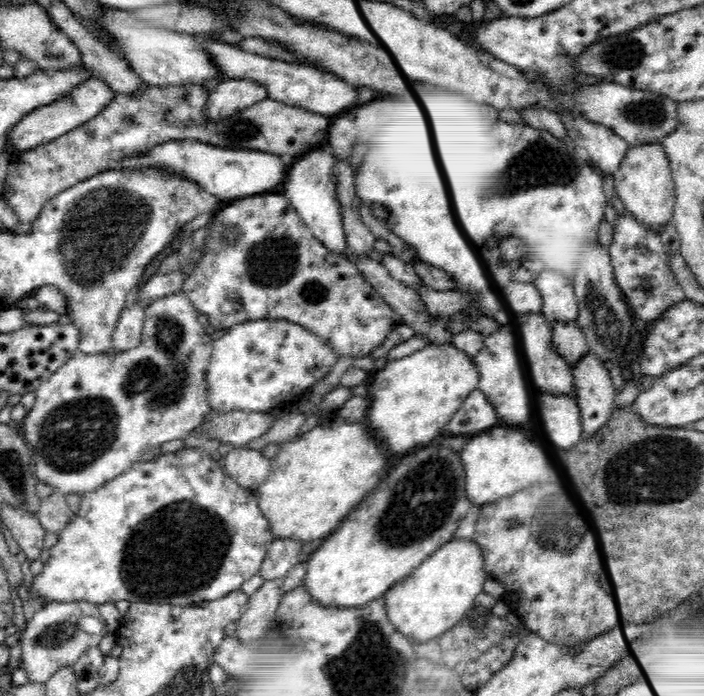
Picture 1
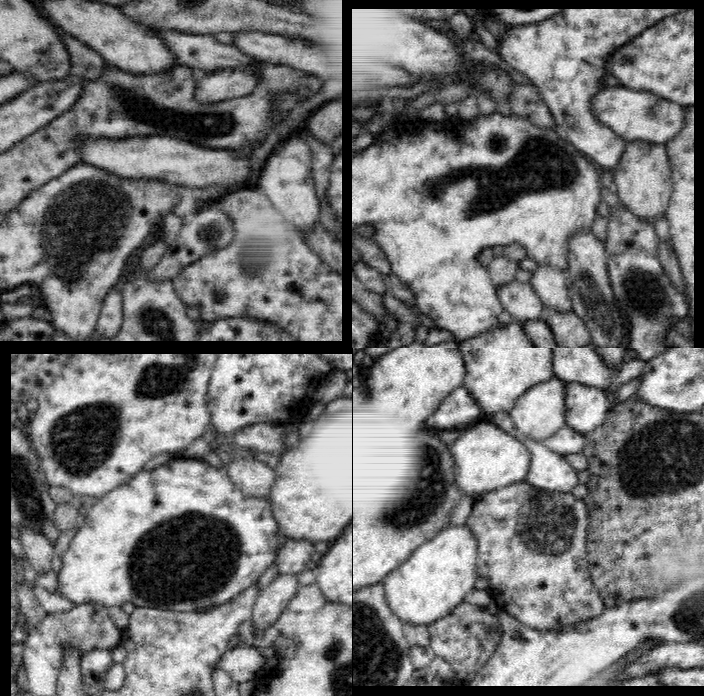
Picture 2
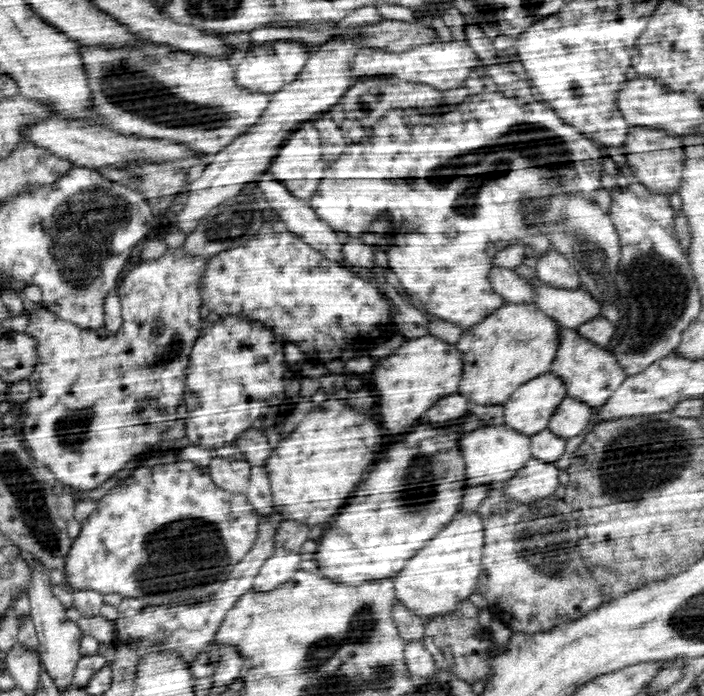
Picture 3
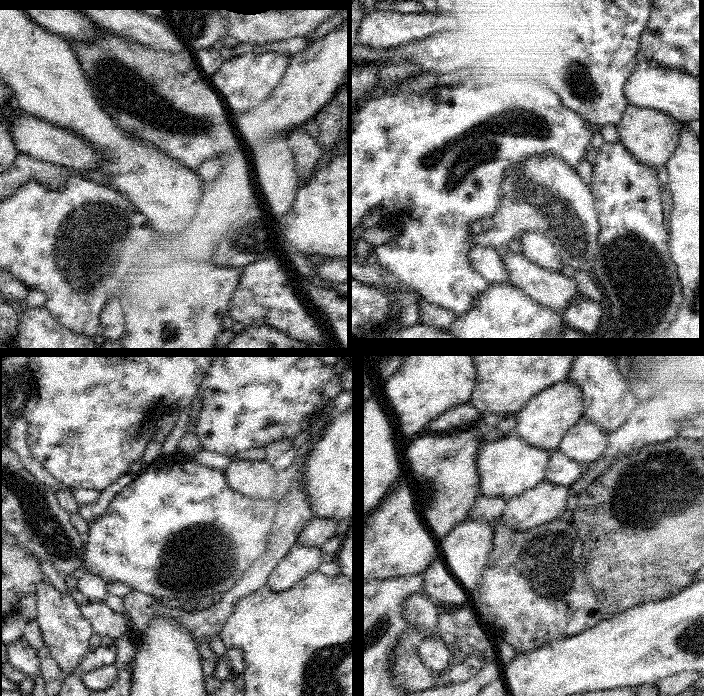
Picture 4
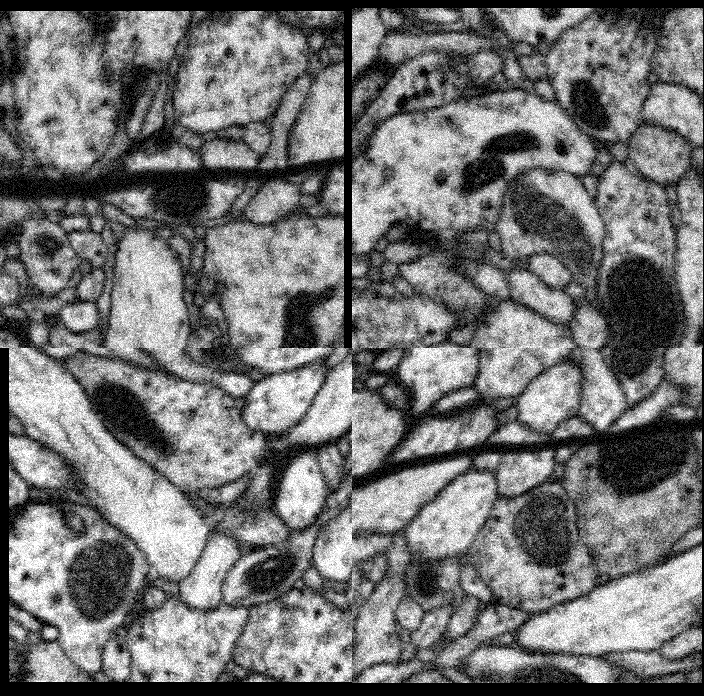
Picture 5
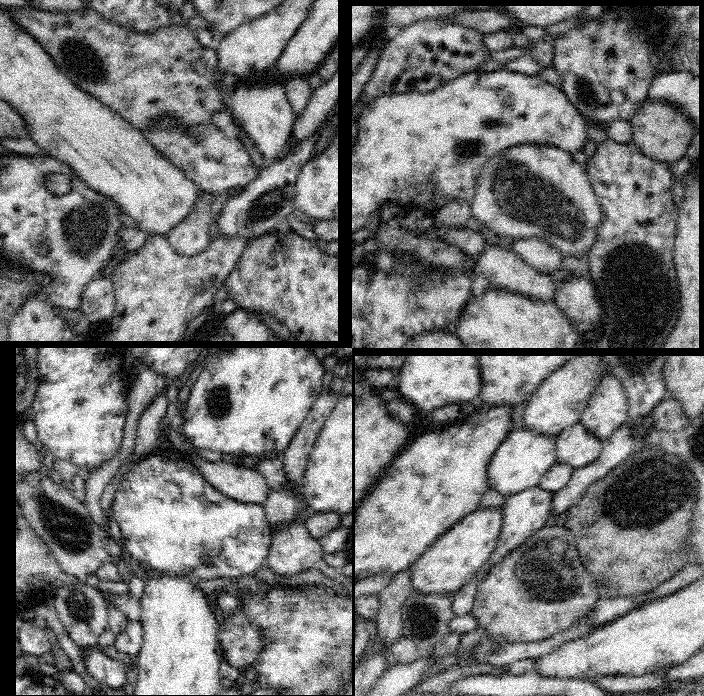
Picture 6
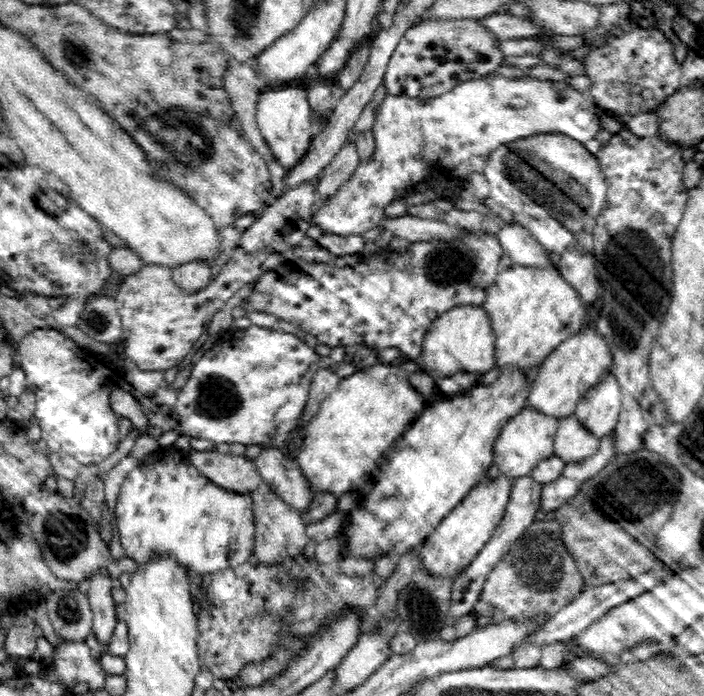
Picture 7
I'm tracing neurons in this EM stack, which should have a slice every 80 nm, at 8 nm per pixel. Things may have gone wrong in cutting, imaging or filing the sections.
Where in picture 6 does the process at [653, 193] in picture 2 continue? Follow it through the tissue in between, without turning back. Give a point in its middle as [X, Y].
[663, 133]

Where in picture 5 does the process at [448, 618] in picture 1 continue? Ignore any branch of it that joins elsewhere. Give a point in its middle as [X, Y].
[446, 529]

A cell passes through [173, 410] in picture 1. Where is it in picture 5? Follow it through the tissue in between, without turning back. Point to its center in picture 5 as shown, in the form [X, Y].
[68, 87]

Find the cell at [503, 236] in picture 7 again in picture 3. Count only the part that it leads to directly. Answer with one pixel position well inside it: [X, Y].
[573, 309]

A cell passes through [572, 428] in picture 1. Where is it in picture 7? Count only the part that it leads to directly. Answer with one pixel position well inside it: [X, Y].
[572, 443]

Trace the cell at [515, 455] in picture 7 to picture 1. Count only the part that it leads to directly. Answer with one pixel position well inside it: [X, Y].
[498, 464]

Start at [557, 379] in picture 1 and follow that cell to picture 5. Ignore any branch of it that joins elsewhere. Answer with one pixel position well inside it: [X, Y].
[603, 399]

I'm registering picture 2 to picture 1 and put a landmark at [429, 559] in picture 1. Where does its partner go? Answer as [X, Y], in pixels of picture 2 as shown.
[420, 554]

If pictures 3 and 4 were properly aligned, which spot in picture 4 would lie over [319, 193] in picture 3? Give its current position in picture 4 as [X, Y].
[297, 219]

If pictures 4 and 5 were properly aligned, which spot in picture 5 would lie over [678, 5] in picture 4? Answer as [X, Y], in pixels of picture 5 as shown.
[687, 30]

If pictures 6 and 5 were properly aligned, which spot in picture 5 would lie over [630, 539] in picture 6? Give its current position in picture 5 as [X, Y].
[621, 506]

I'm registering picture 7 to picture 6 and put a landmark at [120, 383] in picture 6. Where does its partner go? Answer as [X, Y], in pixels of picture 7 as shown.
[114, 389]

